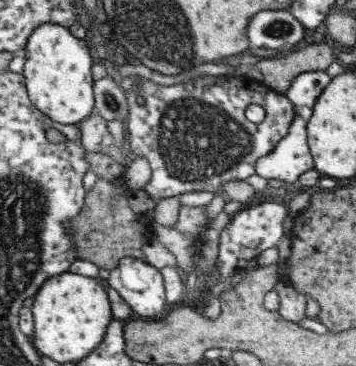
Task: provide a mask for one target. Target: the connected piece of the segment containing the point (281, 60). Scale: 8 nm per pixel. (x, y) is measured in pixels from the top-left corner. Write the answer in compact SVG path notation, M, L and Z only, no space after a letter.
M322 42L313 43L313 45L309 45L309 47L305 47L305 49L297 51L297 53L291 53L291 55L287 55L287 57L279 55L259 60L250 67L254 67L259 70L263 77L262 83L264 83L268 88L271 88L274 92L284 94L289 85L291 85L293 77L299 75L299 73L307 73L308 71L325 71L327 66L331 65L333 61L335 62L338 60L333 57L331 47Z

